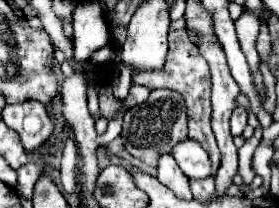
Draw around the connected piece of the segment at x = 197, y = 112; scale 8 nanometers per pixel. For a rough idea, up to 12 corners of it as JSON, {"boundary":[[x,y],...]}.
{"boundary":[[185,30],[169,32],[161,70],[135,72],[133,84],[183,94],[189,138],[213,162],[211,74]]}

